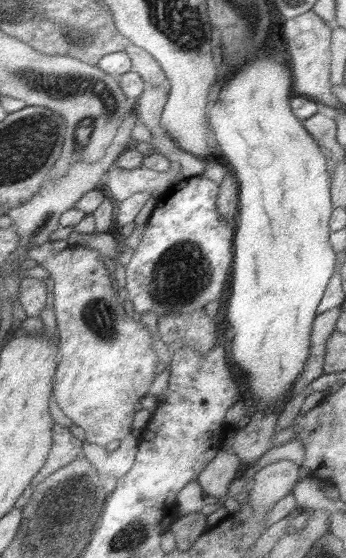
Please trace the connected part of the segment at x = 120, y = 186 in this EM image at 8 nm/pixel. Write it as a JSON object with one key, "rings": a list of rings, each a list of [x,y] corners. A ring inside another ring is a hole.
{"rings":[[[114,167],[112,171],[106,173],[106,189],[110,191],[112,195],[112,201],[120,203],[128,197],[132,197],[134,193],[140,193],[140,191],[156,191],[158,197],[162,193],[168,191],[170,187],[170,179],[174,177],[172,171],[166,171],[166,173],[158,173],[158,171],[152,171],[152,169],[144,169],[144,167],[138,167],[138,169],[118,169]]]}

